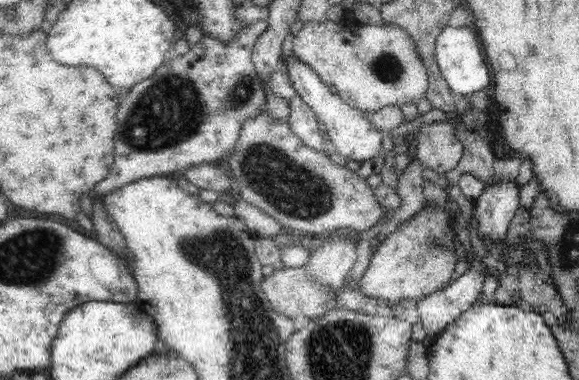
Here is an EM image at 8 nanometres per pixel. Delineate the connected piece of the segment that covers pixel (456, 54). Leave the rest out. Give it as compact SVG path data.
M446 26L436 41L436 59L442 74L454 95L471 96L483 92L490 85L490 71L486 59L482 56L478 37L467 27L452 28Z

